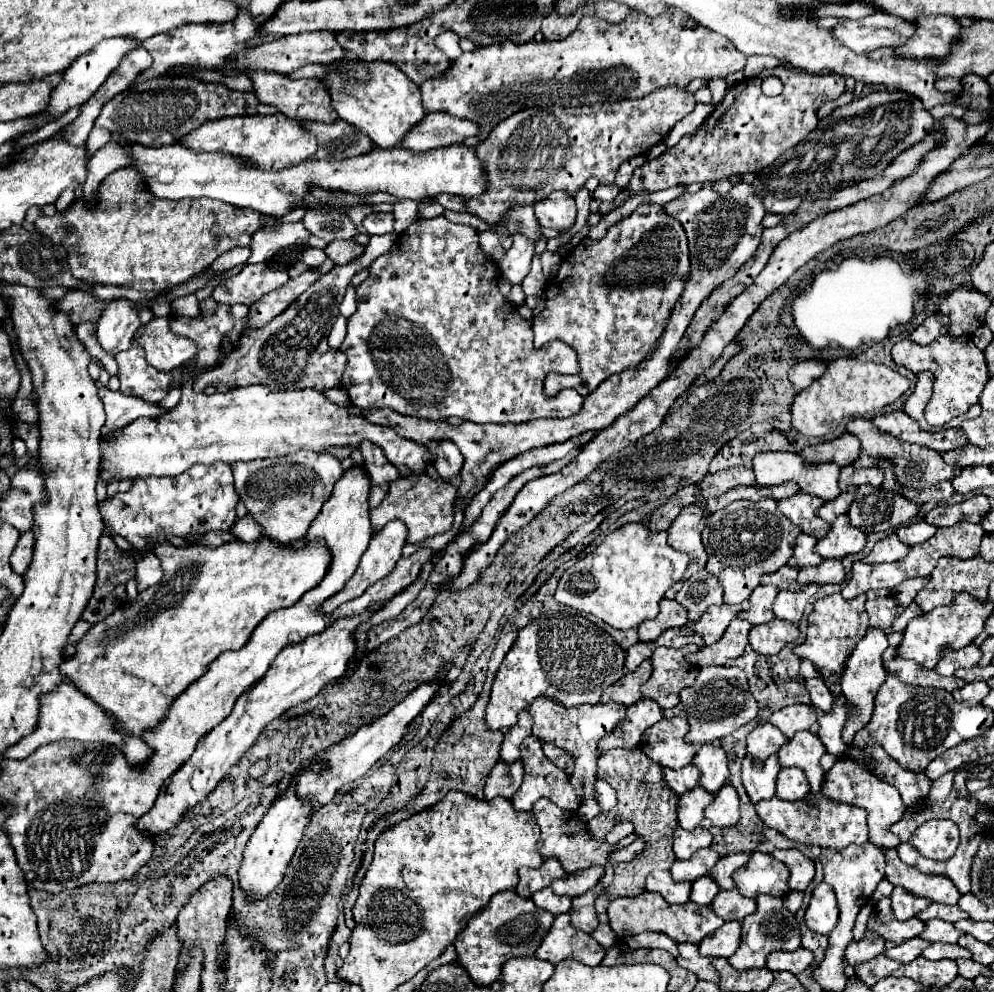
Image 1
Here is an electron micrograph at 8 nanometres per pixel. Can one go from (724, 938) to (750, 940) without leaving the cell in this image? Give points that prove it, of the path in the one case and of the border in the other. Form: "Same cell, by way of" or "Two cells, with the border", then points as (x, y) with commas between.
Two cells, with the border (727, 958), (729, 958), (732, 954), (735, 954), (735, 951), (737, 951), (739, 945), (741, 944), (741, 922)

